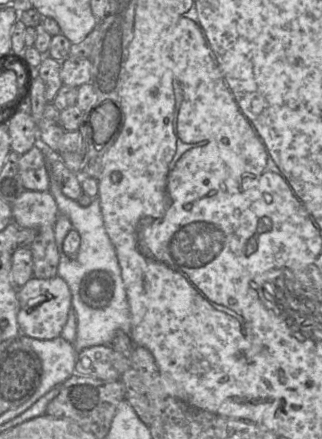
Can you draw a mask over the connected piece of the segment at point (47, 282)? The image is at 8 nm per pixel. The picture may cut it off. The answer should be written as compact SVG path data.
M60 276L49 279L32 277L18 288L17 321L21 335L40 340L51 340L59 337L67 322L72 307L72 295L66 281Z

